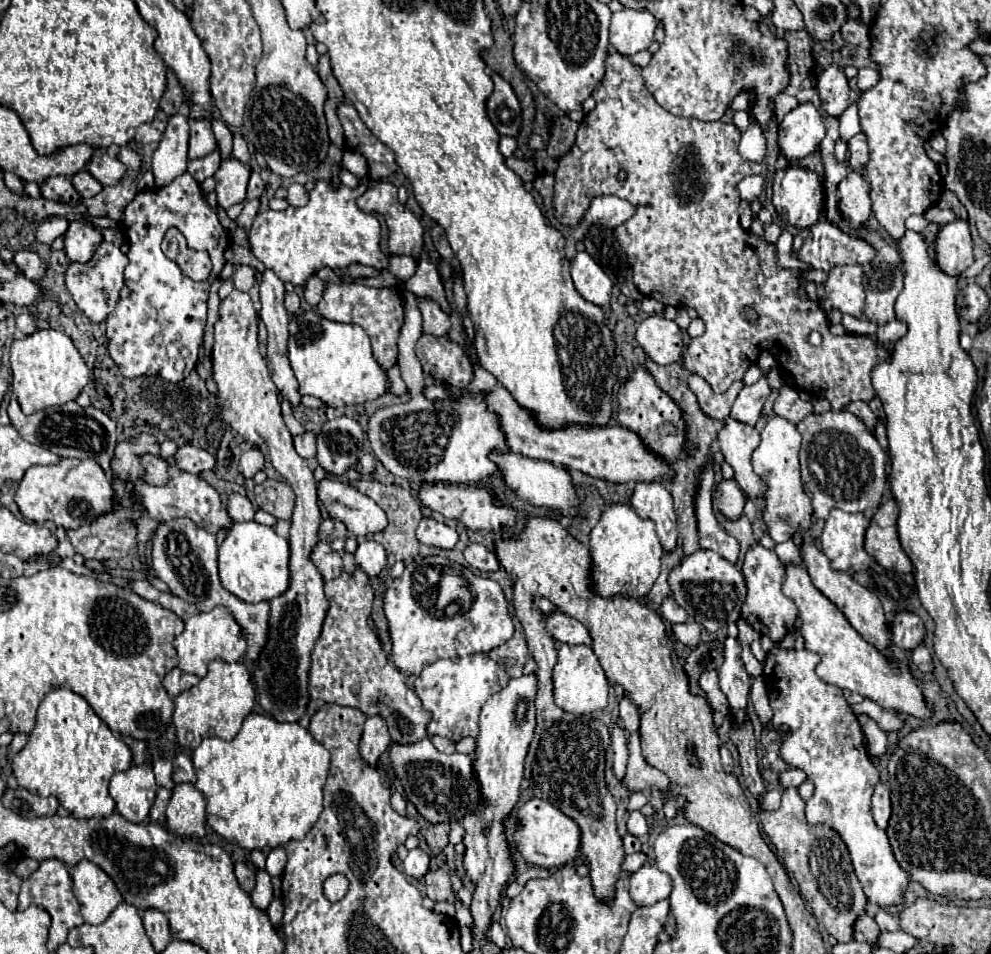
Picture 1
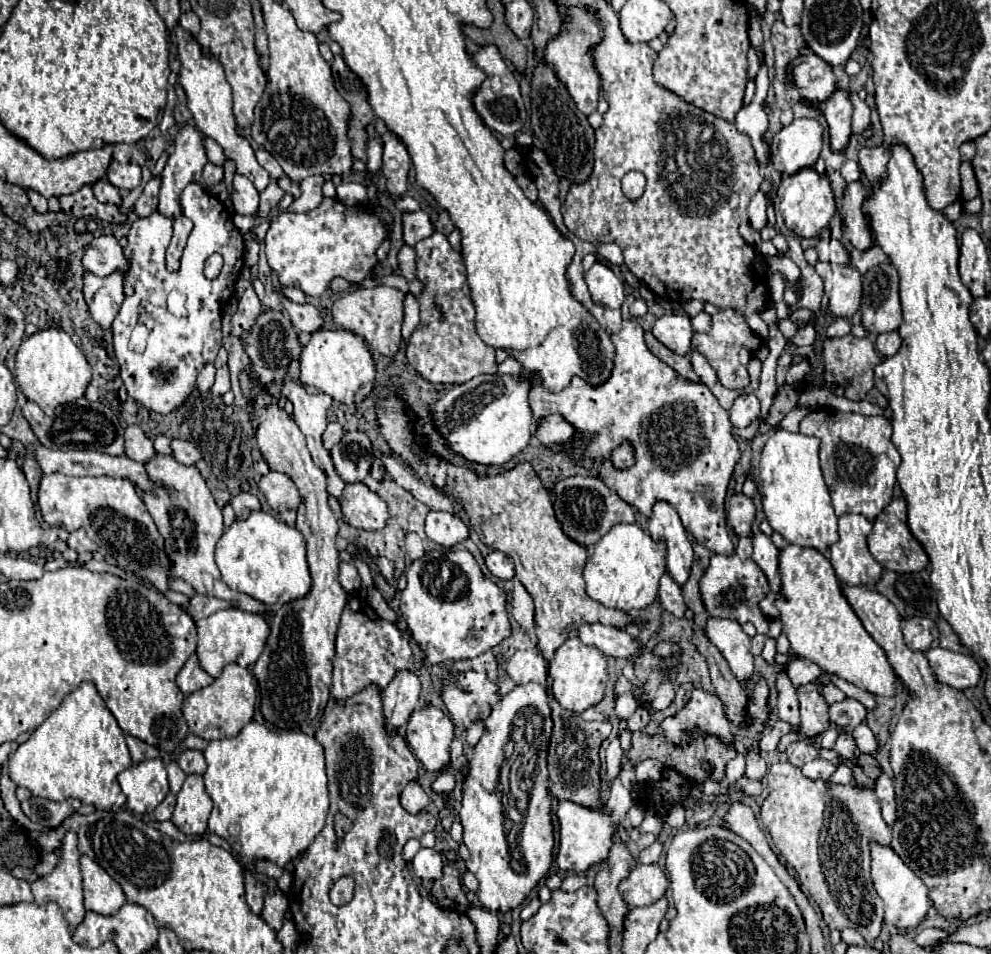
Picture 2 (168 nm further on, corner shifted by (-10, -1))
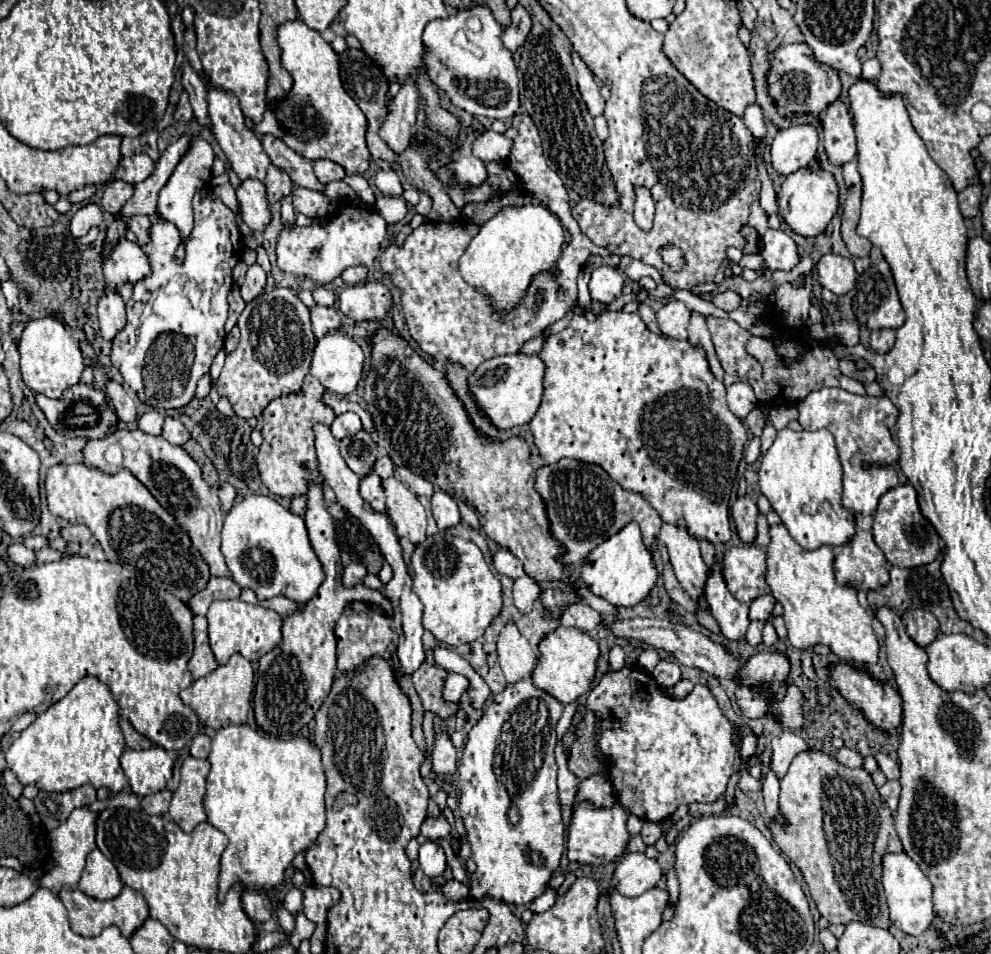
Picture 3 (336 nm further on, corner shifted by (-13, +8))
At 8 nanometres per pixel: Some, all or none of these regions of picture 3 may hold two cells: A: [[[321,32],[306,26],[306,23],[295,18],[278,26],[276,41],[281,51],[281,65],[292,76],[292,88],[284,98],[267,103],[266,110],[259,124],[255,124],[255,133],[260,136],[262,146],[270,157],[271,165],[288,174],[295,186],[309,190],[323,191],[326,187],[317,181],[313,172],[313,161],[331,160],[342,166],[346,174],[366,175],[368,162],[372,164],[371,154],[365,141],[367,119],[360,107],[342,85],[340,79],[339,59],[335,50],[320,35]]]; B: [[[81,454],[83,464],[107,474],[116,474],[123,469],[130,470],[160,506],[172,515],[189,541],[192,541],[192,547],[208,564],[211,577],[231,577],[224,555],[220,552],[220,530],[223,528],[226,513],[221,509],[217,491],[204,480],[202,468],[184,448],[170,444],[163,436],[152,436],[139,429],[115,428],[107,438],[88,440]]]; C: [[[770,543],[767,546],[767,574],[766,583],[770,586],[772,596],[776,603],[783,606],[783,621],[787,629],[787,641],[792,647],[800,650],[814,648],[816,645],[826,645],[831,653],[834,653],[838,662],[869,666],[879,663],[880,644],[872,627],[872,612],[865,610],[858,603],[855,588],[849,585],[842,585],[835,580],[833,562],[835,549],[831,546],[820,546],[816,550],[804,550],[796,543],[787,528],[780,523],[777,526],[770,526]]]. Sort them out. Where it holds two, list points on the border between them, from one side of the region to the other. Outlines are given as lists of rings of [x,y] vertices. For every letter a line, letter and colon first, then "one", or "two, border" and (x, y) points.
A: two, border (260, 136), (271, 133), (302, 157), (312, 161)
B: one
C: one

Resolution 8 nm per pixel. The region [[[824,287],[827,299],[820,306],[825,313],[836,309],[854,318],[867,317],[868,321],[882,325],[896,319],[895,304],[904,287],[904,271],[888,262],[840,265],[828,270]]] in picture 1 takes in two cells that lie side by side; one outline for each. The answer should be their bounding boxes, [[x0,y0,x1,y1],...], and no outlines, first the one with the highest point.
[[862,262,904,325],[820,264,864,318]]

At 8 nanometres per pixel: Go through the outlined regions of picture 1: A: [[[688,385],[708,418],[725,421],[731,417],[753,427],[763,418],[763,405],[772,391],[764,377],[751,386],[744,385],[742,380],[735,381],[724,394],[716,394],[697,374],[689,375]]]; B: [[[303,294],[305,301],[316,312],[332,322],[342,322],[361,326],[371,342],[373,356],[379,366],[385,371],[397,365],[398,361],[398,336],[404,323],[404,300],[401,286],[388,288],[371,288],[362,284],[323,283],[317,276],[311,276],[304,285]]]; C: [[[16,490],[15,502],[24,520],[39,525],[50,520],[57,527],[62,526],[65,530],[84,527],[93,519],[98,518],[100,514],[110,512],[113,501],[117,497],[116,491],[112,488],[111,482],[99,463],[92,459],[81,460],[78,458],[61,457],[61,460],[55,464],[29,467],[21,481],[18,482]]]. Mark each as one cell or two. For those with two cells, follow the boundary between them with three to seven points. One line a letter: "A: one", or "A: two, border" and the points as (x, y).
A: two, border (744, 385), (732, 403), (730, 416)
B: two, border (325, 283), (322, 295), (315, 307)
C: one

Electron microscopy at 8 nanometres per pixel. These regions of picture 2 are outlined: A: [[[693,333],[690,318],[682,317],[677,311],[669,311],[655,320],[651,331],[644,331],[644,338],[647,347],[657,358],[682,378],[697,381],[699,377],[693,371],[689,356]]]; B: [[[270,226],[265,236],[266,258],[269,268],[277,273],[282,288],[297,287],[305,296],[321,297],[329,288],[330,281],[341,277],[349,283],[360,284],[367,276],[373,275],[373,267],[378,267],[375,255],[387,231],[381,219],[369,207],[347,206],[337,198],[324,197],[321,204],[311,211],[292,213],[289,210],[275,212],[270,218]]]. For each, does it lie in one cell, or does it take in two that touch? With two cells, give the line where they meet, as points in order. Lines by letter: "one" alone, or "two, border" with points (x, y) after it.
A: two, border (652, 330), (651, 332), (669, 349), (679, 354), (688, 355)
B: one

